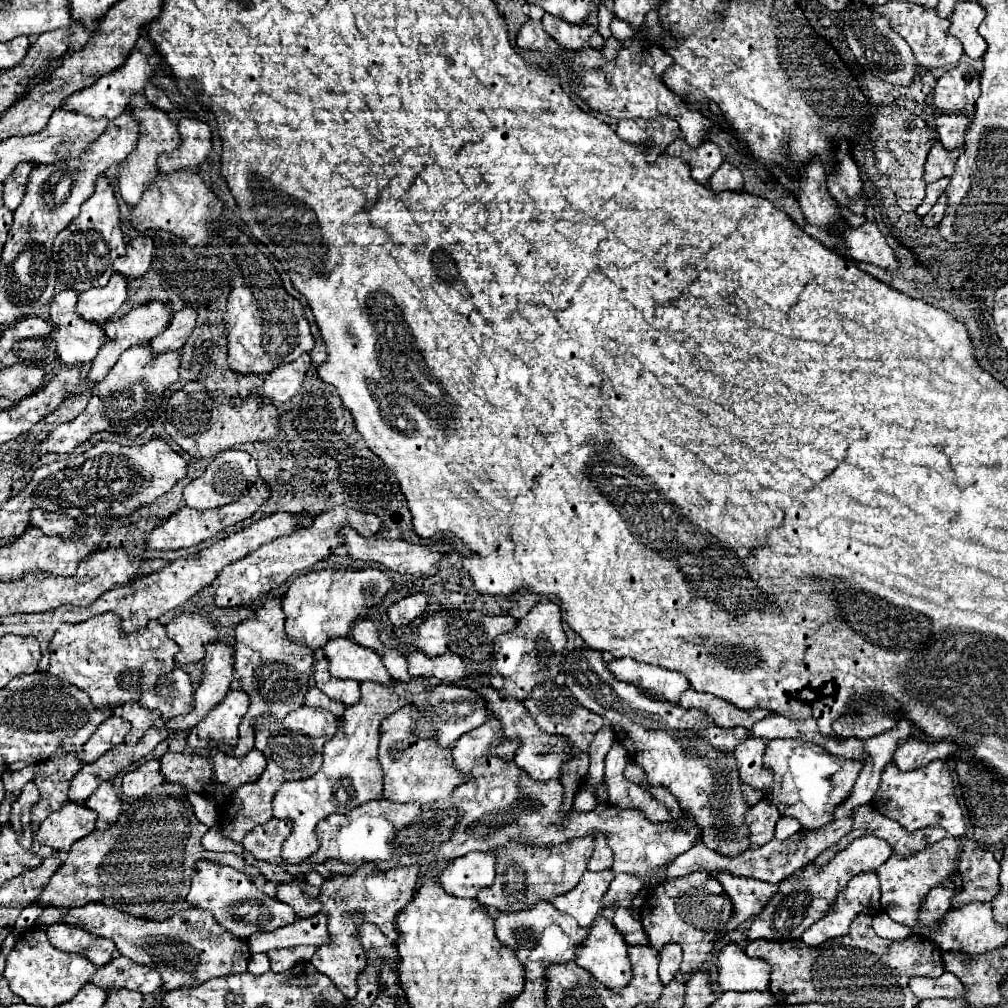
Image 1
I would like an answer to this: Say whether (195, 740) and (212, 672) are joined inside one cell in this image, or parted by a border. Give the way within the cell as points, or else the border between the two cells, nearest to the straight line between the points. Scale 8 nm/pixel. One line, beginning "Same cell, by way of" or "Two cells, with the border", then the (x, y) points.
Two cells, with the border (191, 729), (201, 720), (204, 720), (207, 714), (223, 701), (223, 698), (225, 698), (230, 687), (233, 685)

